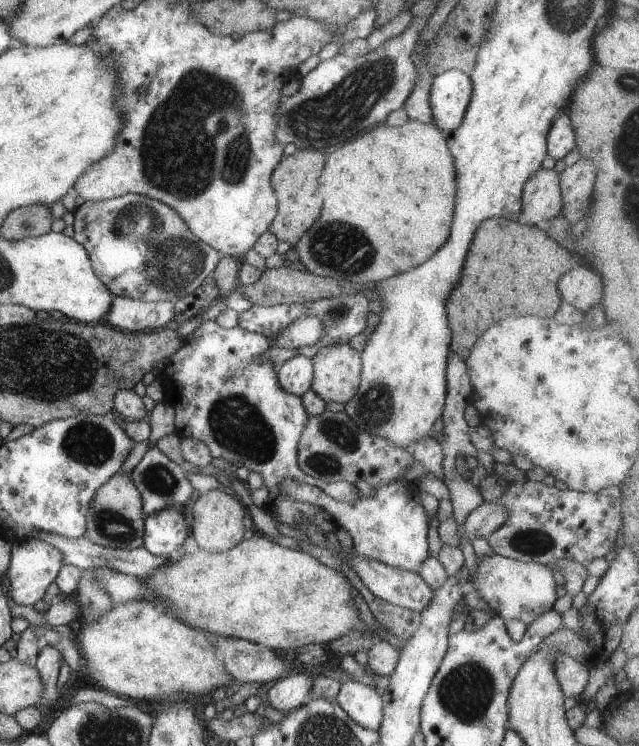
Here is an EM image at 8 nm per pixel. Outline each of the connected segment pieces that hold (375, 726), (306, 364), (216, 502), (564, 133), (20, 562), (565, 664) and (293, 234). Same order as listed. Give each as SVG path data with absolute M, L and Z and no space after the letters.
M349 680L341 684L335 699L356 724L366 730L379 730L383 720L383 700L375 688Z
M296 355L287 360L277 370L277 377L280 386L292 394L292 396L301 396L311 389L313 381L313 359L302 355Z
M219 487L199 494L198 500L194 502L192 514L192 542L195 542L200 549L213 553L228 552L234 546L238 546L245 538L246 529L244 526L248 519L248 509L230 490Z
M563 111L553 120L548 131L547 154L556 161L562 160L575 147L574 128L570 118Z
M36 538L15 540L11 548L11 558L6 570L6 576L10 582L8 598L12 604L28 606L42 600L48 587L54 583L54 578L64 565L64 556L58 548L54 548L50 542L40 541Z
M561 653L554 664L556 680L560 683L562 692L567 697L574 696L579 699L586 690L588 678L590 678L589 665L584 665L570 655Z
M297 149L286 160L281 160L272 171L271 183L278 201L278 210L269 231L277 240L296 246L300 238L320 218L323 200L319 195L319 176L324 168L324 162L326 162L326 151Z

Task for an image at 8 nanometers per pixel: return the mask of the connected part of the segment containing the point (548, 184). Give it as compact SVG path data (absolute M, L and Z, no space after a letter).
M540 167L534 176L530 176L524 184L521 204L520 221L526 226L536 227L538 222L550 222L560 215L562 195L556 170Z

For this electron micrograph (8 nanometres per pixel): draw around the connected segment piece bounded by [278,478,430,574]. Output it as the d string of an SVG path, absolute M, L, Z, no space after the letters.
M282 480L278 484L280 494L288 496L290 500L312 504L322 508L332 516L338 528L344 528L352 538L353 549L356 554L382 562L386 566L393 566L408 572L419 574L422 564L428 560L428 528L430 518L420 504L420 495L417 487L412 484L392 482L388 486L376 486L372 496L360 494L354 502L338 502L324 494L316 486L302 484L296 480Z

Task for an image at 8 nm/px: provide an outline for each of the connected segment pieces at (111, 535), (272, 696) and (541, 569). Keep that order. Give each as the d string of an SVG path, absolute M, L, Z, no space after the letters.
M120 472L96 490L96 496L88 509L86 534L94 544L122 550L134 550L143 546L142 499L130 472Z
M297 669L282 680L278 680L265 694L272 708L280 712L288 712L306 702L310 688L312 688L312 678Z
M494 550L486 557L476 556L476 564L478 572L471 578L469 590L475 590L503 620L518 620L528 626L536 616L552 609L562 593L557 573L547 565L523 563L496 554Z

